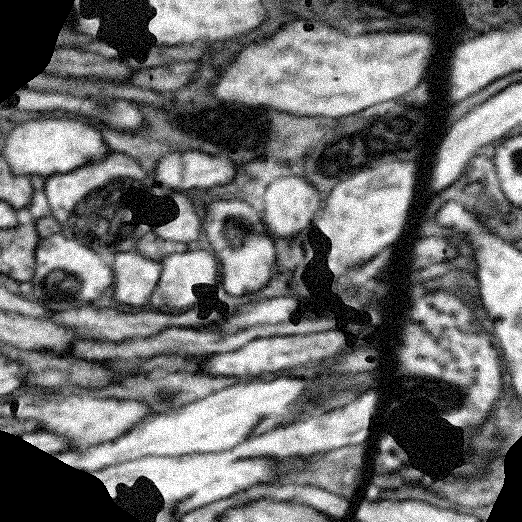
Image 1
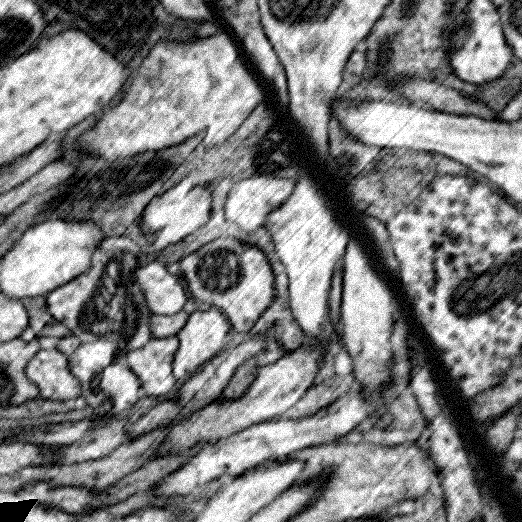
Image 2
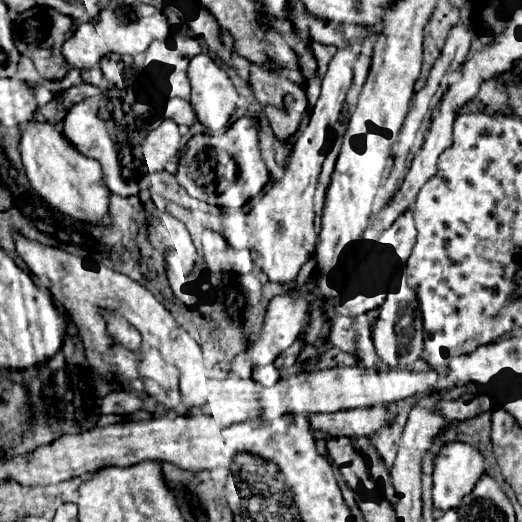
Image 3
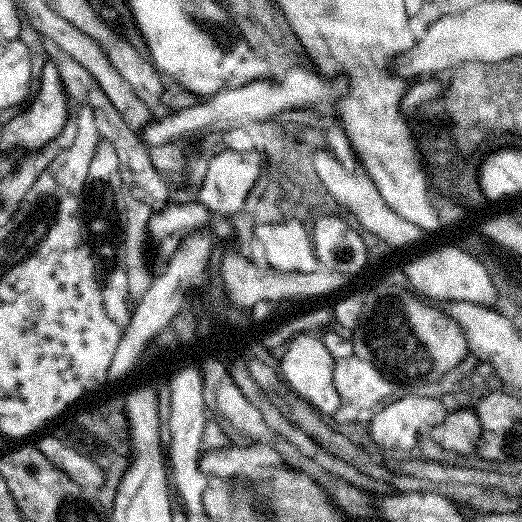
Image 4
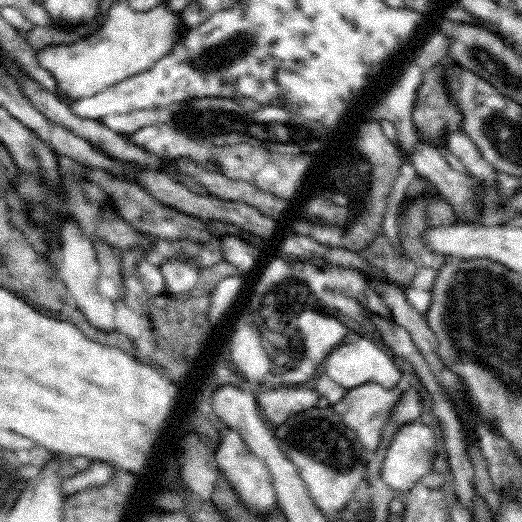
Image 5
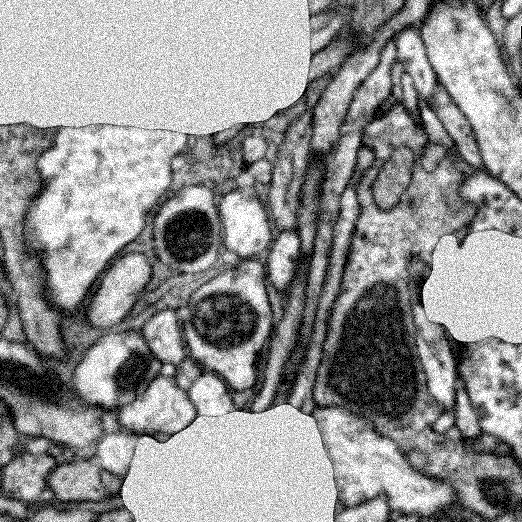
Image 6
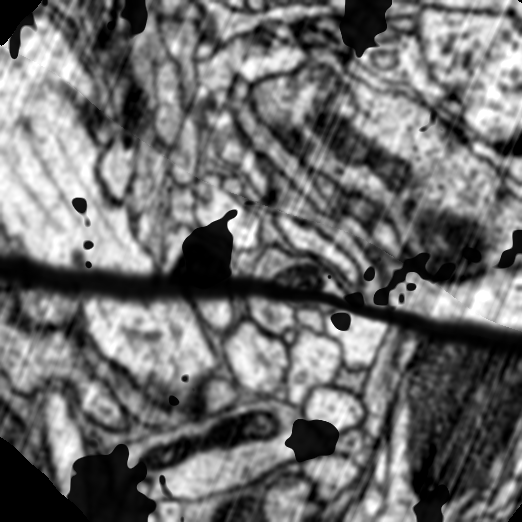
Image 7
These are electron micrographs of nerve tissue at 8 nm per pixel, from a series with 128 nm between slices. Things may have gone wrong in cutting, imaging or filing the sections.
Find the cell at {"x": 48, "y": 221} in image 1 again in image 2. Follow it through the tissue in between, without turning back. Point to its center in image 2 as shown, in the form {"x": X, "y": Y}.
{"x": 69, "y": 343}

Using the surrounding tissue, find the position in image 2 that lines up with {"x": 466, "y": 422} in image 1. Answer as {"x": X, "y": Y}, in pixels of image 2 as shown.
{"x": 521, "y": 296}

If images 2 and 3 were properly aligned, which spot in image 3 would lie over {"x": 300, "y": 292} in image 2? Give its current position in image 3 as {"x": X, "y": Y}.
{"x": 290, "y": 167}

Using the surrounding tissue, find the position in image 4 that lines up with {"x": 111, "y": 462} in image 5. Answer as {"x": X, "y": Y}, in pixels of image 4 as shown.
{"x": 433, "y": 105}

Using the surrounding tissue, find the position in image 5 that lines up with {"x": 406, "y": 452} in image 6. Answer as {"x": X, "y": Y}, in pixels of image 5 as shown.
{"x": 410, "y": 162}

